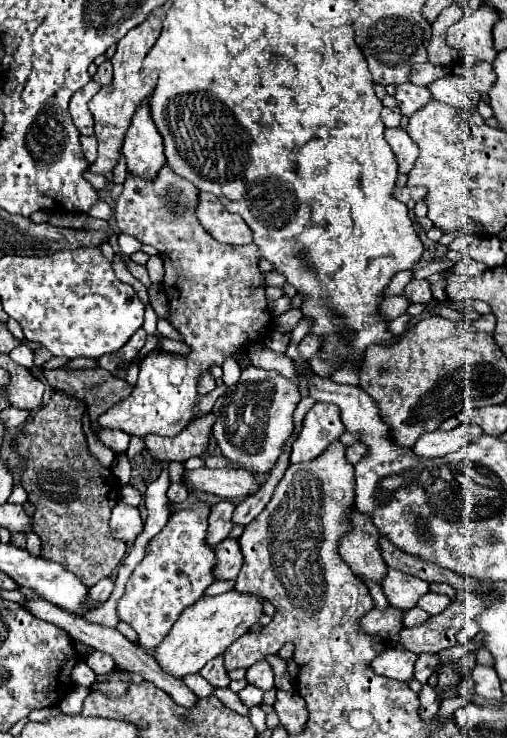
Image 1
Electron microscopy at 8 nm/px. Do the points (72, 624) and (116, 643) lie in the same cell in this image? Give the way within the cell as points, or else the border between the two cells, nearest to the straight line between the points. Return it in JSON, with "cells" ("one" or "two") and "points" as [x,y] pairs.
{"cells":"one","points":[[75,625]]}

